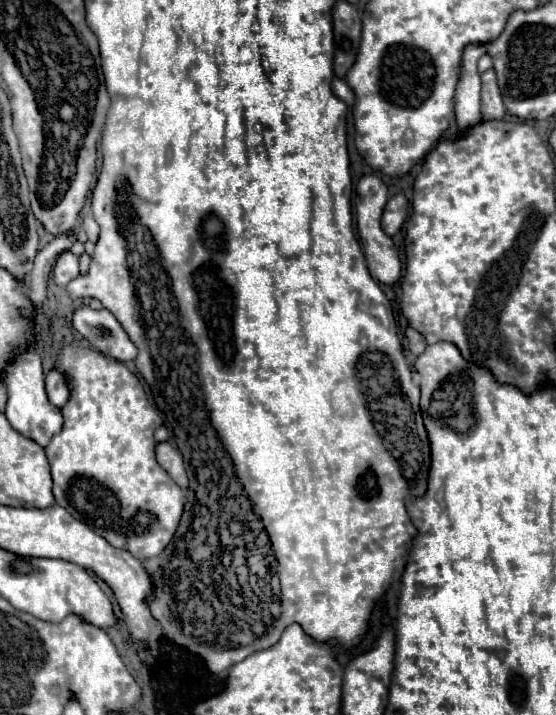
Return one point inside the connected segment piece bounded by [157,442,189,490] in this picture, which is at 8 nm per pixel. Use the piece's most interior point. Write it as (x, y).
(167, 456)

